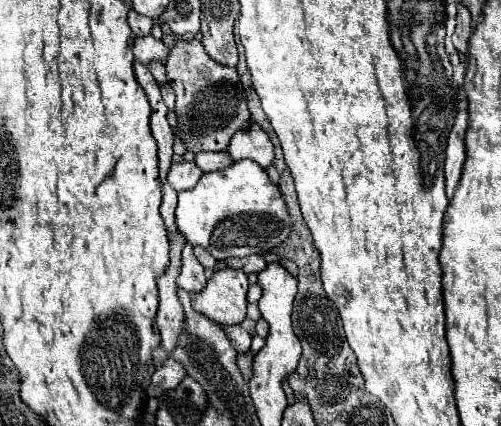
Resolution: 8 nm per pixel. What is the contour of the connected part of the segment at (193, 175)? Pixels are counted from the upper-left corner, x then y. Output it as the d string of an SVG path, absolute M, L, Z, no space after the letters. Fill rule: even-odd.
M173 163L169 173L167 173L167 183L179 193L179 191L187 191L193 189L193 185L197 185L199 177L201 177L201 169L197 169L197 165L193 163Z

